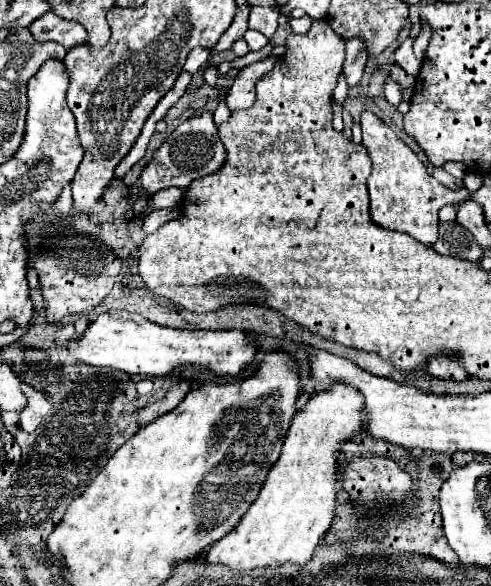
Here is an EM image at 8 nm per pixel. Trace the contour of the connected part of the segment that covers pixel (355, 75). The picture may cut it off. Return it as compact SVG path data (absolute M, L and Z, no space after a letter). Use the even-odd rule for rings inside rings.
M359 38L347 40L347 58L343 62L343 76L349 86L355 86L361 80L365 62L367 62L365 44Z

